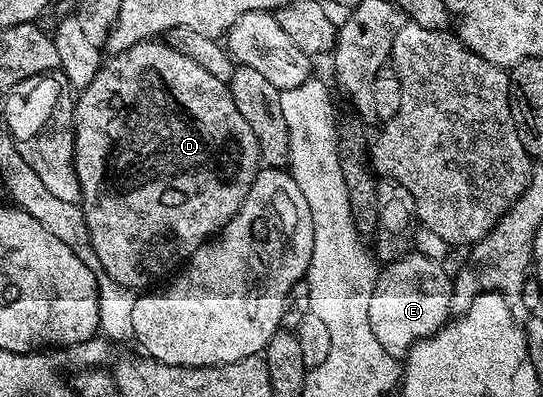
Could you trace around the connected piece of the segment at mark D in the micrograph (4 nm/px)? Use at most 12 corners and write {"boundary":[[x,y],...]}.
{"boundary":[[164,39],[73,105],[124,288],[235,218],[262,167],[229,85]]}

